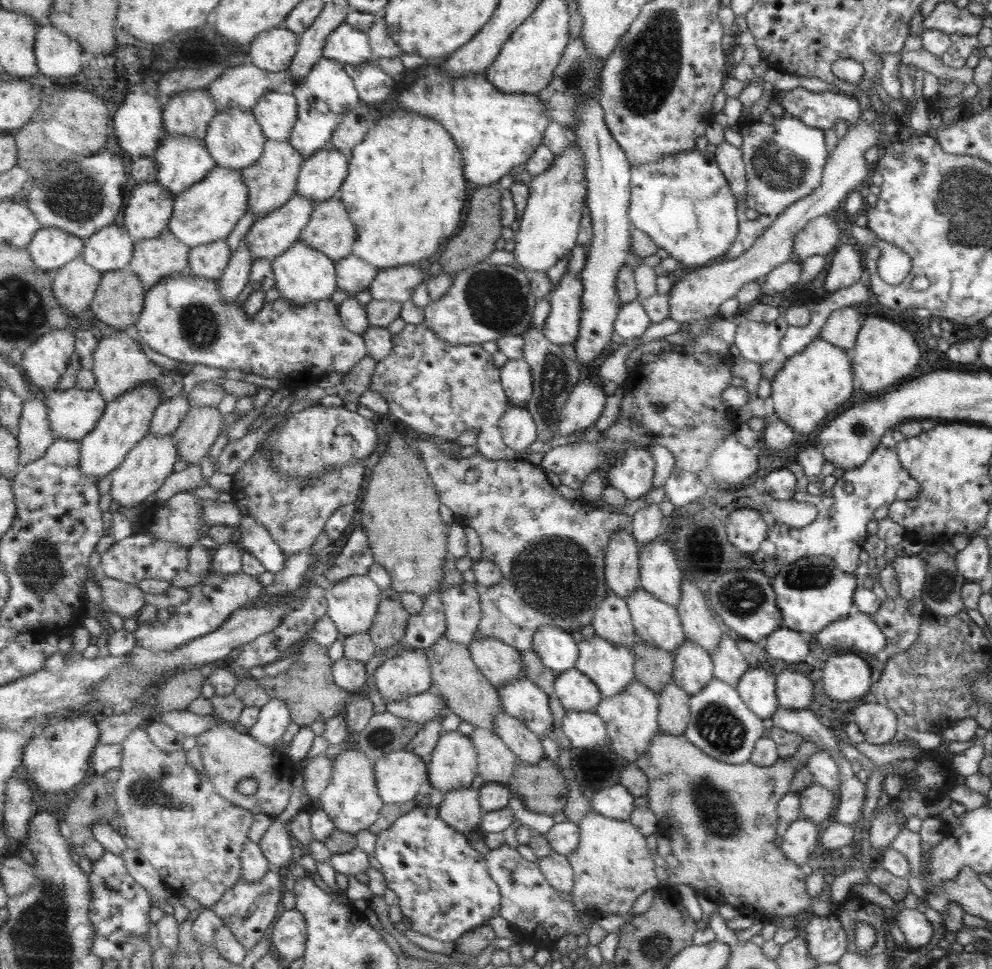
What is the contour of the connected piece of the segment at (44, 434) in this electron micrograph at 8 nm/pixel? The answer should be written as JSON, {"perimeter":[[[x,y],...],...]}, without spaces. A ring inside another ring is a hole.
{"perimeter":[[[45,401],[23,402],[20,432],[16,438],[19,440],[21,468],[45,457],[49,447],[56,442]]]}

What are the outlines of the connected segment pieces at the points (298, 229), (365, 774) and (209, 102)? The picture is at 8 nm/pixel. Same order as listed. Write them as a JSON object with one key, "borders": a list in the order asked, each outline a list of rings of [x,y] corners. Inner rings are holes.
{"borders":[[[[299,195],[293,196],[289,203],[281,206],[280,209],[274,210],[253,222],[242,243],[251,249],[255,259],[261,257],[274,260],[291,249],[300,240],[301,233],[307,228],[312,218],[313,211],[314,204],[311,200]]],[[[358,748],[342,751],[333,760],[334,771],[329,786],[320,798],[322,809],[333,819],[339,830],[357,834],[377,822],[380,812],[386,805],[377,786],[375,760]]],[[[191,89],[175,94],[164,105],[166,131],[172,135],[185,135],[205,139],[209,125],[218,108],[207,89]]]]}

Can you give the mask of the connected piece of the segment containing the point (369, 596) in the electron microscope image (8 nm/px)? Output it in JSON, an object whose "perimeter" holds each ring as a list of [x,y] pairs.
{"perimeter":[[[368,575],[341,578],[325,591],[331,620],[345,637],[370,632],[380,609],[381,588]]]}

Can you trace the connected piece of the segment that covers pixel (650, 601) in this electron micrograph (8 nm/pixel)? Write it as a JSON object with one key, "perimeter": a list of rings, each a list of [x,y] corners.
{"perimeter":[[[643,587],[626,601],[632,612],[635,630],[647,644],[674,656],[676,650],[688,640],[677,607],[663,602]]]}

